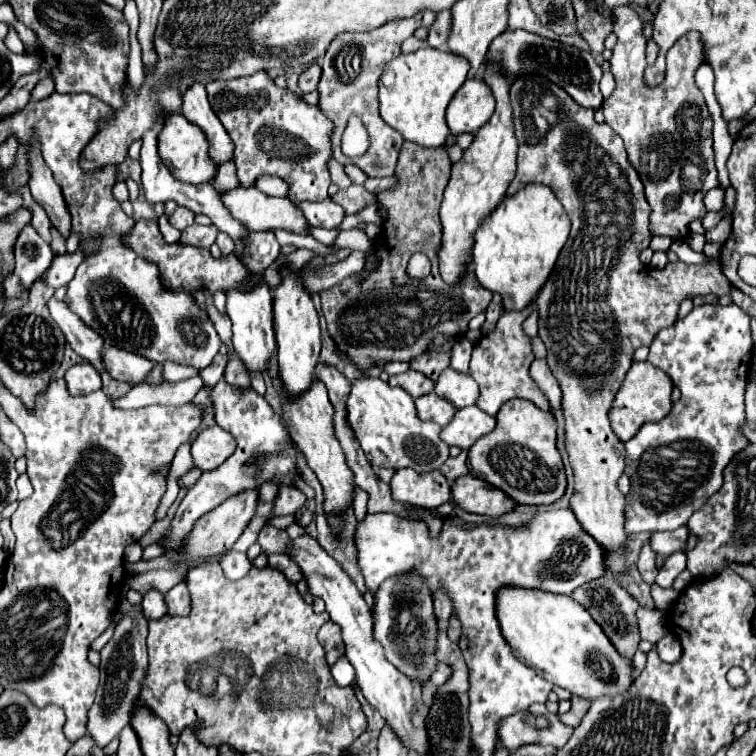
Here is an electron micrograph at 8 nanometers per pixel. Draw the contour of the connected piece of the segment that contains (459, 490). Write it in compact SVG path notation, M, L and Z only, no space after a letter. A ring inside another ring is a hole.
M466 474L452 482L452 500L458 508L474 514L488 514L492 518L514 508L514 500L508 498L496 486Z

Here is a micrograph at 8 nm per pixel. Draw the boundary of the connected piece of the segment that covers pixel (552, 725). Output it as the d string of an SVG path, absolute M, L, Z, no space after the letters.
M532 704L528 710L508 716L500 722L500 742L510 750L524 744L548 744L556 750L568 742L574 728L560 722L558 714L546 710L544 704Z

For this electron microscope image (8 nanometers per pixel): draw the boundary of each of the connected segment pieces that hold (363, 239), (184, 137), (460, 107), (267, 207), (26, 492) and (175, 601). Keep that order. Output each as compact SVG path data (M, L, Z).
M358 228L343 230L338 233L335 242L332 244L335 248L349 248L366 252L373 242L367 237L364 231Z
M178 112L170 114L168 120L164 122L164 128L160 130L158 154L160 154L162 162L166 164L166 168L172 172L172 176L176 176L180 182L202 184L202 182L210 182L212 176L216 174L216 166L208 156L208 142L206 142L204 132L198 126L194 126L192 122L188 122Z
M466 80L462 84L462 88L454 94L452 102L448 104L448 110L446 110L446 122L448 122L448 128L454 136L458 134L464 134L464 132L470 132L474 134L480 126L484 126L490 116L494 114L494 98L492 98L492 92L490 88L482 82L482 80Z
M240 186L222 192L220 198L224 200L224 206L232 212L232 216L236 216L236 220L240 220L242 224L248 224L250 230L280 228L292 234L302 234L302 236L310 232L308 220L304 220L304 214L300 212L300 208L296 208L288 198L272 198L272 196L258 192L256 188L240 188Z
M26 474L18 476L16 486L18 486L18 500L24 500L24 498L28 498L32 494L32 484L30 484L30 480L28 480Z
M184 582L176 584L166 596L164 602L168 606L168 614L170 616L188 616L190 612L190 594Z

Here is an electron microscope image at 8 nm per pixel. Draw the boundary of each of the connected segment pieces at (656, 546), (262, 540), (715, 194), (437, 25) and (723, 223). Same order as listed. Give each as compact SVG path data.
M680 526L672 532L656 532L652 534L650 538L650 548L658 554L664 554L664 556L670 556L678 550L682 550L686 546L686 538L688 538L688 528L686 526Z
M264 526L258 536L257 543L260 544L262 552L285 553L287 546L290 544L290 538L285 530L275 527Z
M718 186L718 188L714 188L712 192L708 192L704 200L706 200L704 204L706 204L706 208L708 208L708 210L718 212L718 210L724 206L724 190Z
M442 10L438 12L438 18L436 22L430 26L430 32L428 32L428 46L436 48L436 50L446 50L446 38L448 38L448 32L450 32L450 10Z
M726 216L712 230L706 232L706 240L708 242L724 242L724 240L728 240L730 232L732 232L732 218Z

